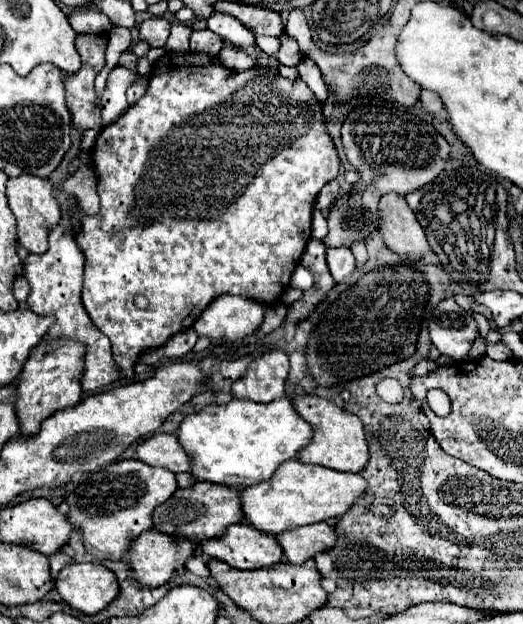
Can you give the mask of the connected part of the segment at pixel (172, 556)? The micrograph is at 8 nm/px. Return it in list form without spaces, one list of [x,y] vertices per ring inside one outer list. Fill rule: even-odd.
[[[157,530],[143,532],[131,546],[131,570],[145,588],[157,588],[169,582],[171,574],[183,566],[195,552],[197,542],[189,538],[171,538]]]

